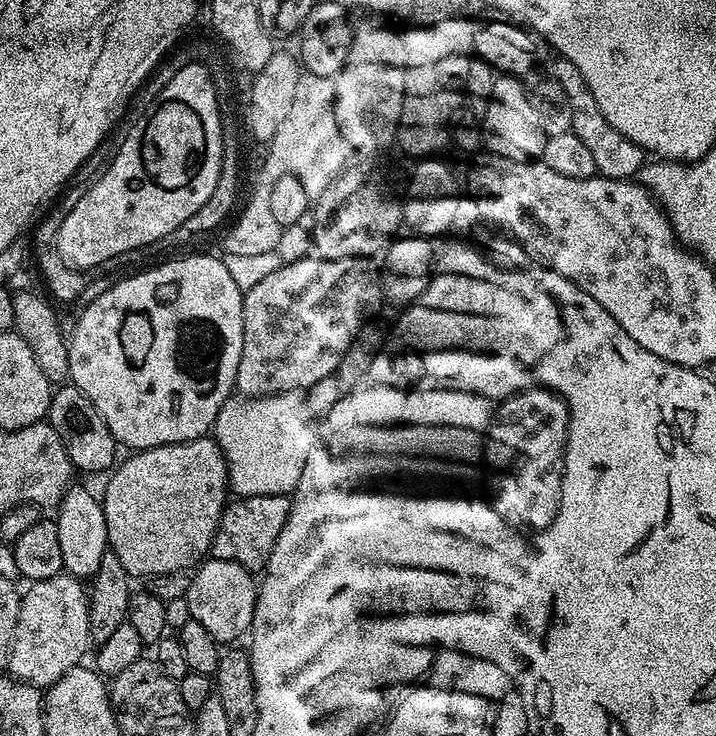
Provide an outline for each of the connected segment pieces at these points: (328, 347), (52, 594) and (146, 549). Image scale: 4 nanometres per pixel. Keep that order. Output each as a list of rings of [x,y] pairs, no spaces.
[[[351,256],[345,260],[294,260],[274,270],[274,274],[266,274],[258,286],[247,289],[242,310],[242,358],[238,362],[235,391],[241,392],[241,397],[255,398],[307,390],[322,378],[333,375],[350,342],[354,342],[361,328],[375,317],[372,315],[384,300],[384,292],[380,289],[382,272],[376,269],[376,263],[367,256]]]
[[[59,574],[48,577],[45,580],[33,580],[27,585],[28,589],[23,589],[19,605],[16,609],[16,625],[12,628],[12,651],[8,658],[7,671],[11,673],[17,681],[23,682],[25,685],[33,686],[37,684],[40,690],[47,689],[48,685],[53,684],[55,680],[60,678],[63,673],[70,671],[70,669],[77,667],[81,663],[80,660],[84,656],[84,651],[90,647],[90,639],[88,632],[88,603],[89,599],[86,597],[86,588],[79,579],[69,574]]]
[[[201,438],[187,440],[181,444],[136,450],[129,456],[132,456],[129,460],[121,459],[111,469],[108,477],[112,477],[104,488],[104,496],[102,495],[108,535],[107,547],[117,556],[132,578],[159,578],[184,570],[180,568],[191,569],[211,549],[220,515],[224,512],[228,468],[224,464],[224,455],[220,453],[220,447],[215,439]]]

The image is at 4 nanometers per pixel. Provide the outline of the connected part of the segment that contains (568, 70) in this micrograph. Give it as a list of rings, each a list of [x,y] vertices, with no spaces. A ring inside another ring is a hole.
[[[560,58],[557,59],[554,75],[558,82],[562,82],[562,90],[566,90],[566,98],[570,98],[570,108],[572,110],[572,133],[578,138],[582,138],[582,143],[590,149],[590,154],[594,154],[594,166],[597,173],[605,180],[632,180],[635,172],[644,164],[646,153],[639,144],[635,144],[626,134],[614,130],[610,122],[598,110],[598,102],[594,102],[594,94],[590,94],[590,86],[586,86],[586,78],[582,78],[582,73],[574,62]]]

